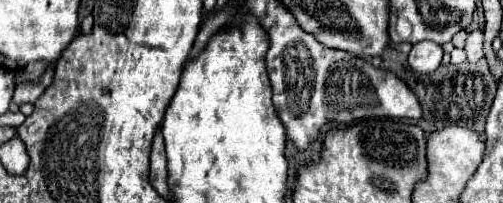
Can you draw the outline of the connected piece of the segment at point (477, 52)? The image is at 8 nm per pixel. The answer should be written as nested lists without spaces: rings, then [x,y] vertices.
[[[471,30],[465,42],[465,54],[469,62],[477,62],[483,58],[483,32],[481,30]]]

